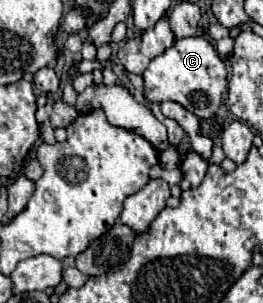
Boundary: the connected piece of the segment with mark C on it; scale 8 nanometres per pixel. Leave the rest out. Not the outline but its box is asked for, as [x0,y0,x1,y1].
[143,37,227,119]

